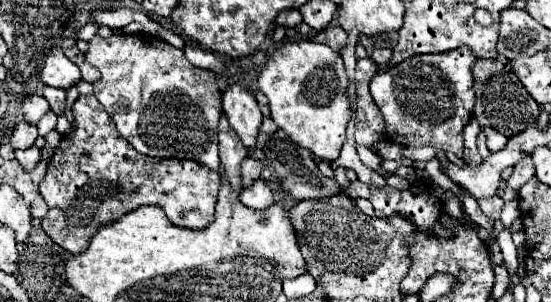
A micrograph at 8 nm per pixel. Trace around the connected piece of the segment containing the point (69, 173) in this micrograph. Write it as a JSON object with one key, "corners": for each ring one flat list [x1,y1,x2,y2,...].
{"corners":[[79,96,71,110,77,128,63,136,39,184,41,196,49,206,43,230,53,242,71,254,81,254,101,226,117,222,123,214,145,204,161,206,177,226,205,228,213,222,219,192,217,172,195,160,159,160,139,154,117,132,113,118,95,96]]}

